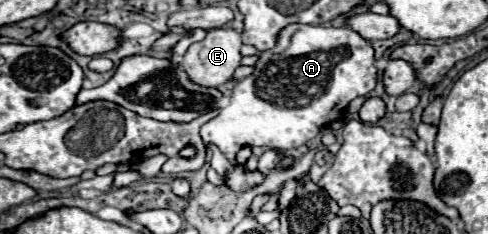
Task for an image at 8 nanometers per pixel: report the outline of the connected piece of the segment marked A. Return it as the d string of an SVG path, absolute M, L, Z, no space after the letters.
M289 25L281 31L277 45L261 53L255 71L235 85L229 107L223 107L215 119L201 127L201 139L225 155L237 155L245 145L289 151L311 141L355 97L367 95L375 85L375 51L357 31L327 25Z

